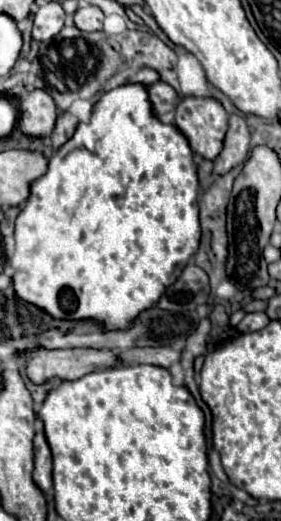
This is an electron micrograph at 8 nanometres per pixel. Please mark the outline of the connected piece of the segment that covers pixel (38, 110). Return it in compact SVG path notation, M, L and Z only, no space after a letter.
M36 89L26 95L26 99L20 101L20 123L18 129L36 139L50 137L56 121L56 105L54 99L42 91Z

